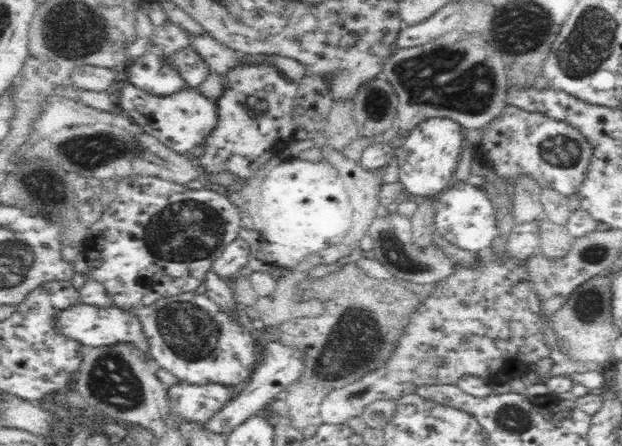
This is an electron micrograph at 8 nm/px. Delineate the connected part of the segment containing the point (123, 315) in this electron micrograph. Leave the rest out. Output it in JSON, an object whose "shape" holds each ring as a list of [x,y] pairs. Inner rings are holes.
{"shape":[[[79,302],[75,306],[69,306],[69,308],[61,310],[55,316],[55,331],[59,335],[67,336],[67,338],[79,342],[82,346],[87,346],[87,348],[121,344],[121,342],[123,344],[132,344],[144,356],[149,356],[149,359],[152,360],[149,353],[149,343],[145,339],[145,335],[143,335],[141,321],[133,313],[129,313],[129,311],[120,309],[119,307],[96,307]]]}

